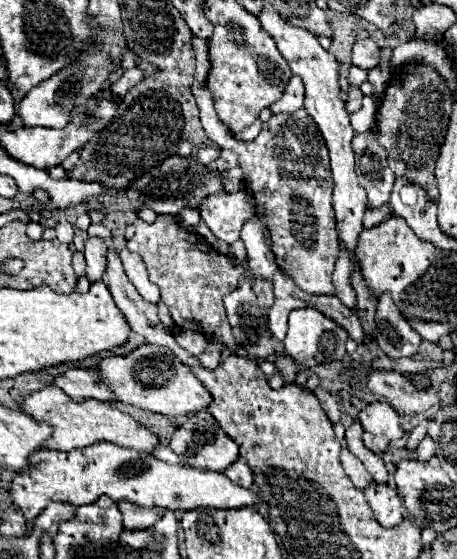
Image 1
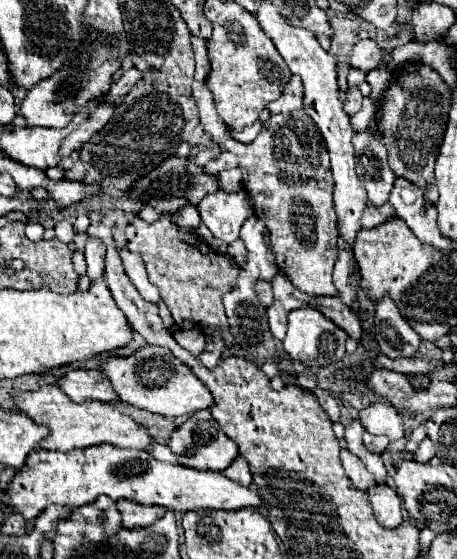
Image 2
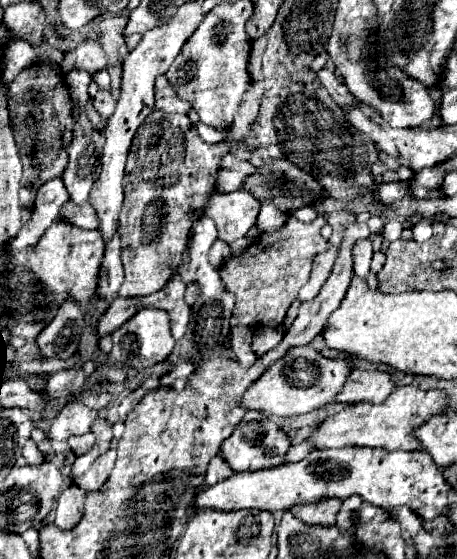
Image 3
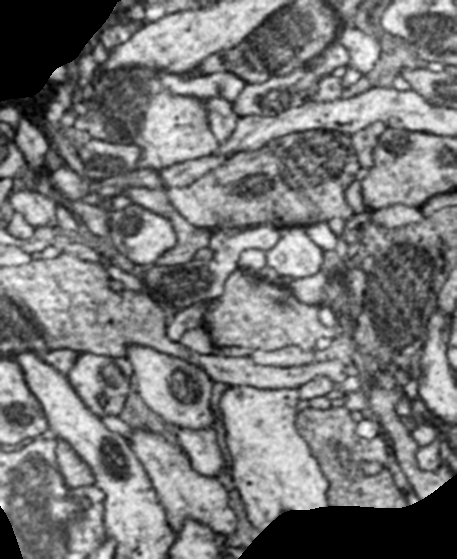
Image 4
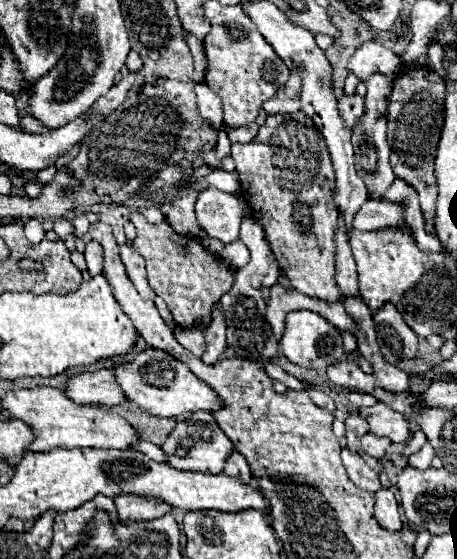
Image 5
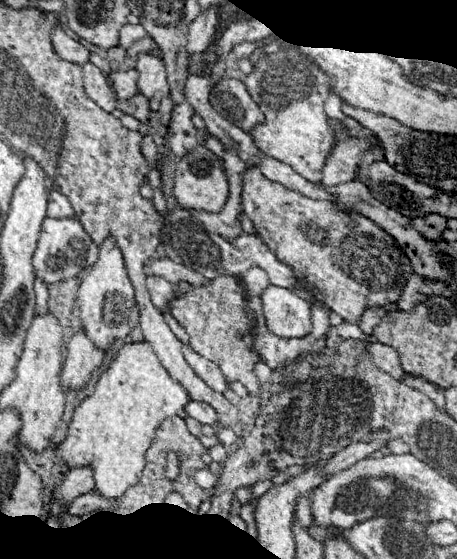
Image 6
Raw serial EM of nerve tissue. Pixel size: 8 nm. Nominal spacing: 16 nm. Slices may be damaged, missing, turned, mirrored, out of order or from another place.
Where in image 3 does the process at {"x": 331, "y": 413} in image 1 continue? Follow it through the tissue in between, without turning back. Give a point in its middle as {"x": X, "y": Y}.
{"x": 128, "y": 404}

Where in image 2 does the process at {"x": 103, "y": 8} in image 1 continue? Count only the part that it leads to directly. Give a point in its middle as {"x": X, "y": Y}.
{"x": 103, "y": 13}

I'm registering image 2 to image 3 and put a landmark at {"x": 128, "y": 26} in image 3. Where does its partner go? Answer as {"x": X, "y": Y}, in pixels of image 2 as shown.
{"x": 328, "y": 26}

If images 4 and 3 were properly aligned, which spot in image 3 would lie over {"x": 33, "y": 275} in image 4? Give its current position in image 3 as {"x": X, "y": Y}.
{"x": 130, "y": 454}

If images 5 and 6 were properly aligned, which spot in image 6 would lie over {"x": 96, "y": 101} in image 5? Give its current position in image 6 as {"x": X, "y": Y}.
{"x": 348, "y": 466}

